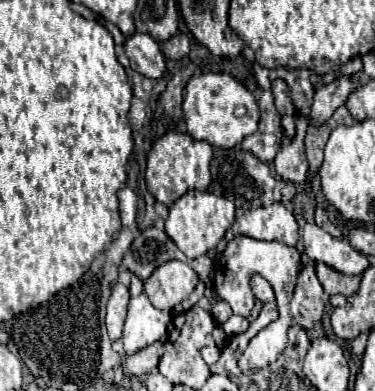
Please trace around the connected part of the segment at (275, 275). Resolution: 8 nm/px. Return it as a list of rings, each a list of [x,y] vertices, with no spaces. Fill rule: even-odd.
[[[245,235],[233,237],[225,251],[221,253],[221,257],[217,259],[217,267],[215,267],[215,291],[219,295],[219,299],[223,299],[225,303],[231,305],[235,315],[241,317],[249,317],[251,309],[253,309],[253,293],[249,291],[249,277],[253,273],[263,275],[277,297],[277,305],[279,305],[279,313],[283,315],[283,323],[289,325],[291,323],[291,313],[289,313],[289,299],[293,295],[295,289],[295,281],[299,275],[301,263],[297,259],[297,249],[287,247],[285,243],[277,243],[277,241],[257,241]]]

